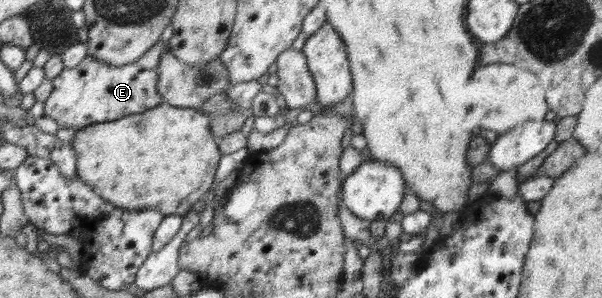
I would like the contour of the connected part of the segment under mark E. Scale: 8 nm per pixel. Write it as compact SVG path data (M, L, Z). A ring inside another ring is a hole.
M161 38L145 51L135 62L115 66L87 55L73 68L63 69L52 78L52 91L43 102L44 115L51 116L58 128L73 128L75 131L100 122L111 122L130 114L151 110L164 102L157 90L157 67L164 52Z

